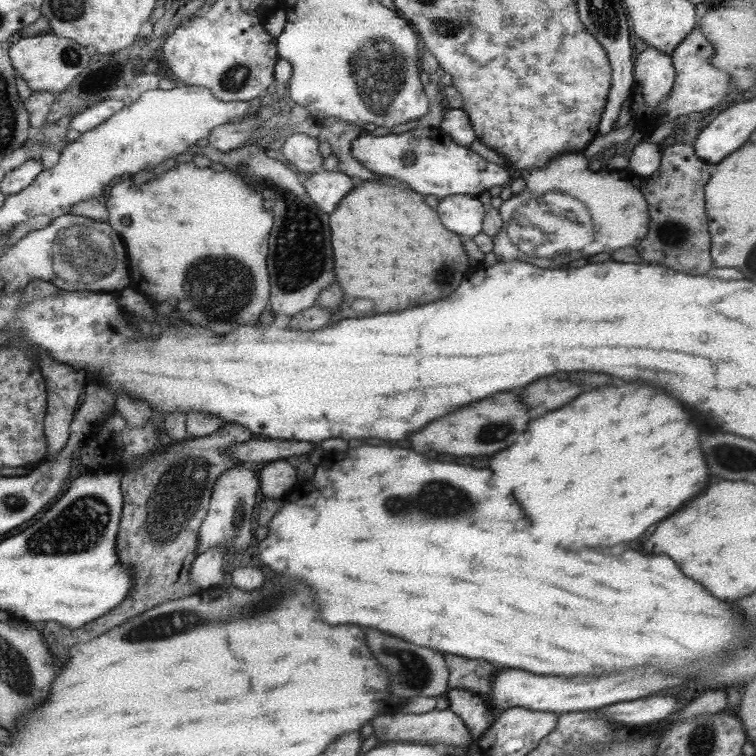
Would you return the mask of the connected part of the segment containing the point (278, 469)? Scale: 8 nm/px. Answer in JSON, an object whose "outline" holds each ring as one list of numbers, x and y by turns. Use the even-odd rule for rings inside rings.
{"outline":[[283,459,271,461,263,467,259,473,262,495,265,498,285,498,299,484,293,467]]}

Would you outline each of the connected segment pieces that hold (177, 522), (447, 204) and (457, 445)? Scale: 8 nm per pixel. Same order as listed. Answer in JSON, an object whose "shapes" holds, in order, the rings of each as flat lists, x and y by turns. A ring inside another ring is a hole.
{"shapes":[[[224,423,221,428,218,428,209,436,195,437,194,439,169,444,165,447,165,453,161,456,147,456,145,459,141,459,141,462,143,462,141,466,137,466,129,474,123,474,120,478,123,504,116,536,115,553,119,557,121,566,124,566,132,574,132,588,121,604,113,607,107,614,92,620,93,624,85,623,85,628,69,630,66,626,59,625,58,622,45,621,41,636,44,637,49,652,59,658,59,662,69,660,69,652,73,648,73,642,92,640,103,634,105,630,109,630,111,626,124,623,125,620,140,615,158,604,195,594,197,588,192,585,191,580,192,562,199,554,200,524,204,523,205,516,208,513,213,484,225,471,242,464,233,460,232,456,228,456,228,448,233,443,248,441,251,438,251,433,240,424]],[[447,195,438,199,436,206,441,224,451,232,473,238,483,230,485,207,471,195]],[[499,392,493,394,489,400,479,400,467,406,461,406,449,416,439,416,437,420,431,420,425,428,419,428,417,432,407,436,409,448,417,452,443,452,453,456,491,456,515,442,515,438,525,430,525,424,529,417,527,405,520,400,519,395,511,392]]]}

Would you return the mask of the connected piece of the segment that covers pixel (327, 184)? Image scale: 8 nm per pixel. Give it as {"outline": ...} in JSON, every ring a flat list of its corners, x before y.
{"outline":[[324,170,312,173,305,179,304,187,308,195,316,203,321,212,333,212,335,204,341,202,357,182,342,172,326,172]]}

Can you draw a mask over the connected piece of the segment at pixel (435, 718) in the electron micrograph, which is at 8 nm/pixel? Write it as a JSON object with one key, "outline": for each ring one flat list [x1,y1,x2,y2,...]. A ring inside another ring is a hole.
{"outline":[[448,708,443,710,431,710,423,714,397,714,385,715,383,712,371,720,373,736,377,742,411,741,415,744,431,745,437,744,441,748,445,746,468,746,471,743,471,733,464,721,451,712]]}

